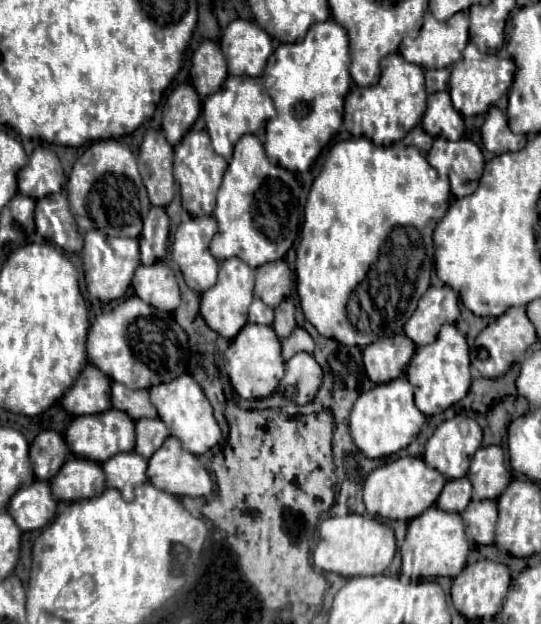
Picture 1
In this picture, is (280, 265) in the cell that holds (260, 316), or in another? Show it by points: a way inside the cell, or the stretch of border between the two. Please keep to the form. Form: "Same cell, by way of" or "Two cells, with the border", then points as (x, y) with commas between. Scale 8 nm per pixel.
Two cells, with the border (253, 297), (260, 298), (260, 300), (262, 300), (264, 304), (267, 304), (268, 306), (270, 306), (270, 308), (274, 309)

